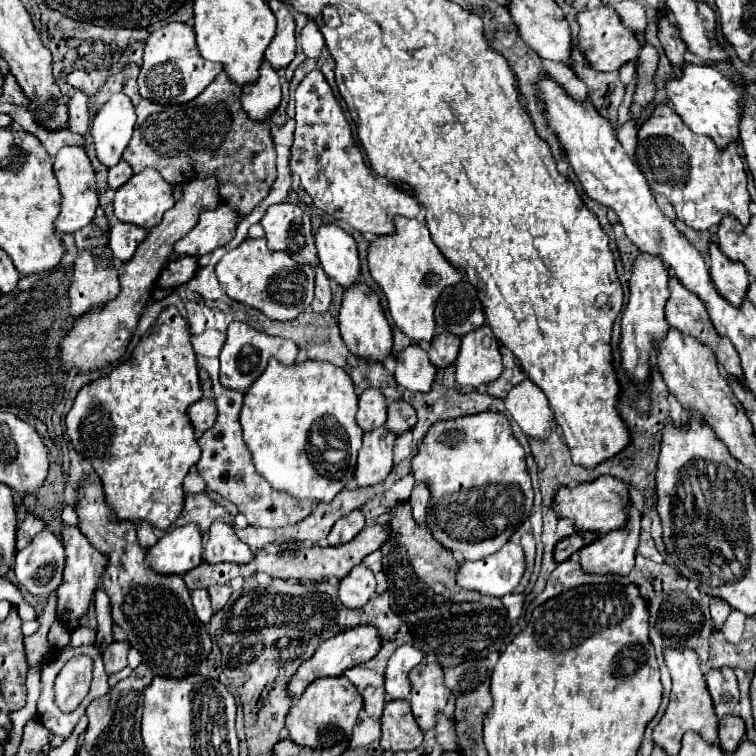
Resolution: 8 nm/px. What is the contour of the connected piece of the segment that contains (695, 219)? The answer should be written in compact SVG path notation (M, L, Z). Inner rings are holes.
M668 104L656 106L652 118L638 130L638 164L656 194L666 196L674 206L676 216L692 230L704 232L722 222L726 214L734 216L740 224L750 222L750 194L746 190L744 160L736 144L720 152L708 136L696 136Z

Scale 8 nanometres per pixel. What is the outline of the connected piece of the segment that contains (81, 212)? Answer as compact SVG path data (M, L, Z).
M66 146L66 148L62 148L58 152L56 160L54 160L54 174L60 182L60 192L62 192L62 210L60 210L60 216L54 222L56 232L58 234L74 234L76 230L88 226L94 220L96 208L100 204L94 168L90 164L90 158L88 158L84 146Z

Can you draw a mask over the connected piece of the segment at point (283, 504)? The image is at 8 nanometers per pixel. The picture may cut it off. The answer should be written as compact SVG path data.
M198 356L198 366L204 368L212 378L212 388L216 394L216 406L218 406L218 418L212 428L198 434L198 444L202 448L202 456L196 464L198 474L206 482L206 486L212 492L218 492L248 518L250 526L262 526L262 528L282 528L286 524L298 524L312 512L312 502L308 500L296 500L294 496L288 496L284 492L274 490L254 468L252 454L242 438L242 426L240 426L240 410L242 410L242 392L232 392L230 388L224 388L218 382L218 360Z

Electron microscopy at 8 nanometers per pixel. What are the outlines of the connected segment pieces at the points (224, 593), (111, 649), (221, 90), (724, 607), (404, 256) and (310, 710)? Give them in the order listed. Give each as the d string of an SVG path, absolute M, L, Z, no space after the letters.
M216 584L216 586L210 586L210 588L208 588L208 592L210 592L212 608L214 608L214 612L218 612L218 610L228 602L232 588L230 588L230 584L222 584L222 586L218 586L218 584Z
M112 642L104 650L104 668L108 674L114 674L126 666L126 654L128 654L128 642Z
M128 64L122 72L110 76L96 94L96 108L99 111L112 94L126 94L136 106L136 128L128 148L122 154L134 174L144 168L154 168L162 178L176 186L196 178L214 176L218 182L218 196L222 202L238 208L242 216L250 214L254 206L268 196L276 180L276 150L270 138L268 122L254 122L240 106L242 88L232 84L224 72L188 104L156 104L140 96L138 90L138 66Z
M712 598L710 600L710 614L712 614L712 620L714 620L714 628L722 628L722 624L728 618L730 610L732 608L730 608L728 602L724 602L720 598Z
M396 218L396 234L380 236L380 240L370 244L368 266L372 278L384 290L390 314L398 328L412 340L430 342L436 330L434 304L446 286L460 282L462 272L454 268L446 256L432 242L430 232L424 222L414 218Z
M346 676L320 678L320 680L314 680L304 690L304 694L292 704L286 716L286 728L290 732L290 738L300 746L330 748L352 736L352 728L362 708L364 708L362 696Z

